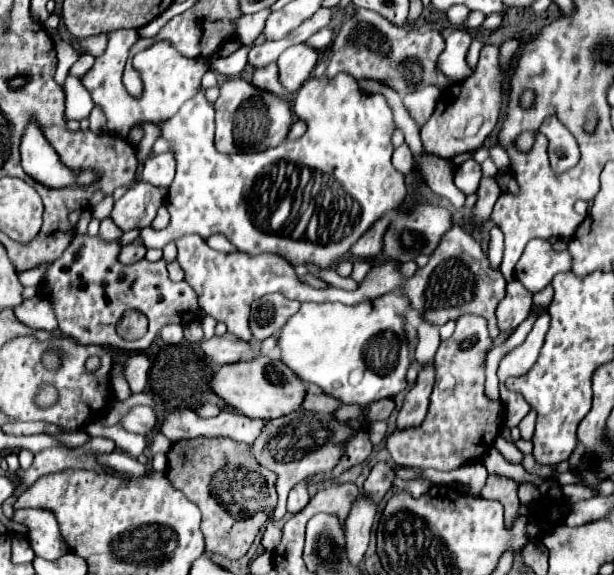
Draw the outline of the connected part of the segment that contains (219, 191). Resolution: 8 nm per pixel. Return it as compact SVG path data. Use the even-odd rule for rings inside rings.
M340 74L334 78L320 76L310 78L300 88L294 100L293 111L307 123L306 134L296 142L284 142L266 152L252 154L220 154L214 148L214 108L206 102L202 88L178 110L174 118L160 122L160 134L172 144L174 158L180 158L180 170L176 170L176 178L168 190L166 208L170 212L170 224L164 230L152 230L150 227L141 230L139 238L144 246L147 249L162 250L168 242L180 238L182 234L198 234L202 238L208 238L220 232L228 236L228 240L238 250L244 250L248 254L272 252L284 256L292 266L314 264L320 270L326 270L334 268L342 260L342 256L350 252L352 244L376 222L376 218L382 218L382 214L394 212L404 204L404 174L400 174L390 162L394 151L391 136L396 125L382 94L364 94L350 74ZM320 190L326 190L324 194L328 196L328 200L324 196L324 208L328 202L328 210L332 204L334 212L338 210L340 216L344 216L344 236L338 242L312 242L316 238L320 220L328 220L328 216L318 212L316 206L316 200L322 200L322 196L318 196ZM290 212L296 218L290 218L290 234L286 234L286 220Z

